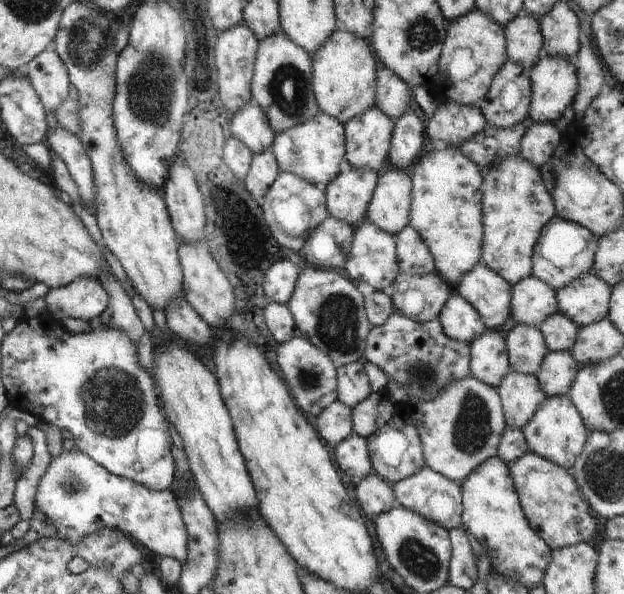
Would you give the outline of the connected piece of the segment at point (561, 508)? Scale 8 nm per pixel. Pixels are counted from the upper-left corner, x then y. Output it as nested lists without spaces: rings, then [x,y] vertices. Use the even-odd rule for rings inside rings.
[[[531,452],[507,466],[529,526],[552,551],[589,542],[595,536],[600,523],[584,501],[570,470]]]

